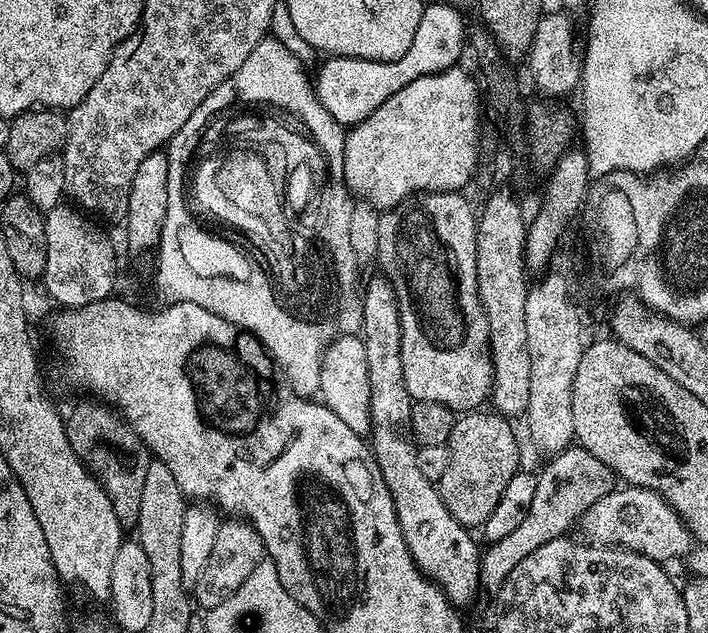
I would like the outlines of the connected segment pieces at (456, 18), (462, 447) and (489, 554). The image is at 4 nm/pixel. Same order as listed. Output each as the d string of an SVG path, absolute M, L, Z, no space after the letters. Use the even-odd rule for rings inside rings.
M429 3L422 14L422 22L418 22L414 42L410 42L410 48L397 60L329 55L316 76L314 72L314 91L320 104L341 126L361 124L382 106L382 102L386 102L386 98L402 90L402 86L453 67L463 48L466 48L466 32L464 36L464 20L459 10L448 4Z
M473 410L457 419L446 445L448 465L438 481L441 499L444 500L450 514L454 514L456 521L465 526L480 526L486 518L490 518L494 506L498 504L498 498L502 496L502 490L506 488L506 482L510 482L510 478L514 478L514 474L521 467L520 456L516 453L516 438L512 434L511 426L508 425L511 423L495 411L484 411Z
M569 446L562 452L555 453L552 460L540 472L532 486L532 497L526 510L526 518L506 538L491 541L483 549L480 558L480 588L498 590L506 582L510 570L526 558L538 546L546 546L546 542L561 539L568 527L575 525L580 517L598 502L607 492L613 491L614 474L594 454L579 446Z

